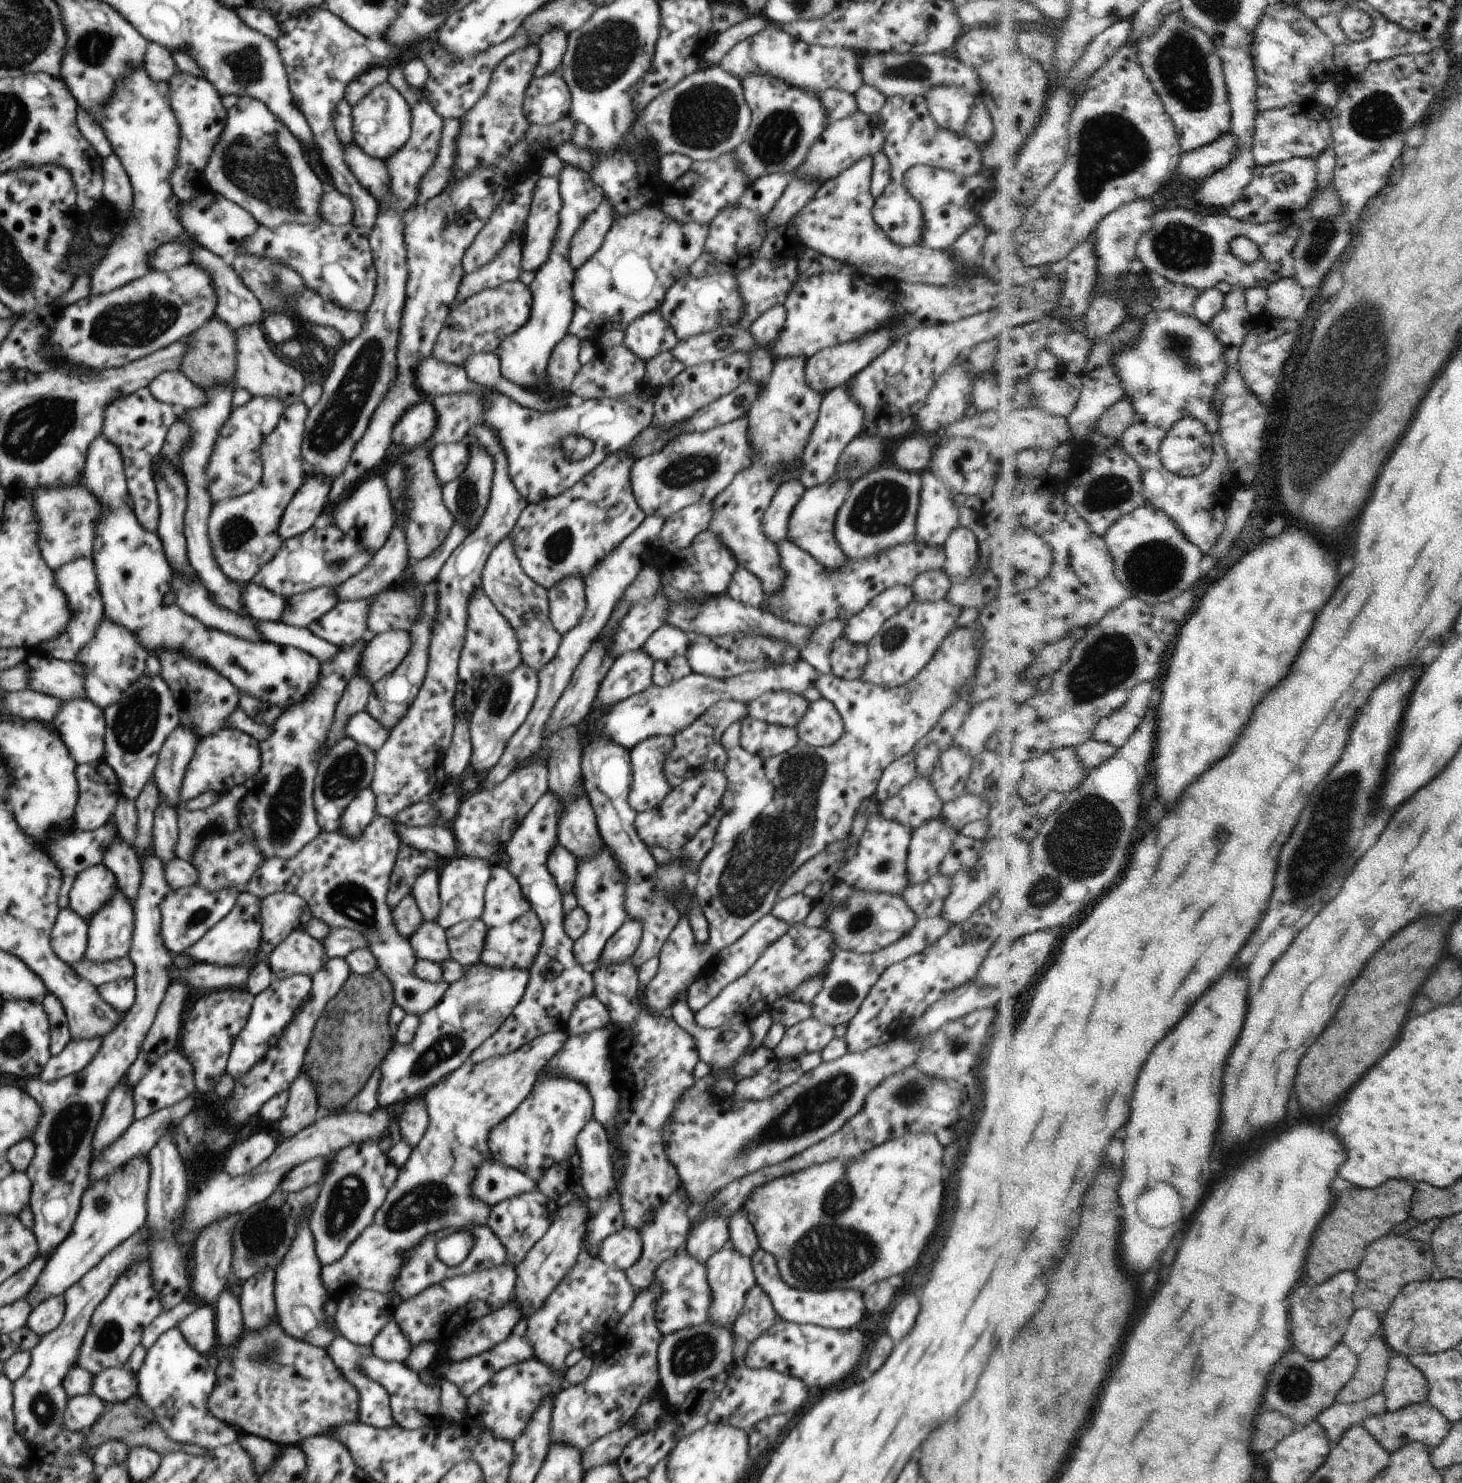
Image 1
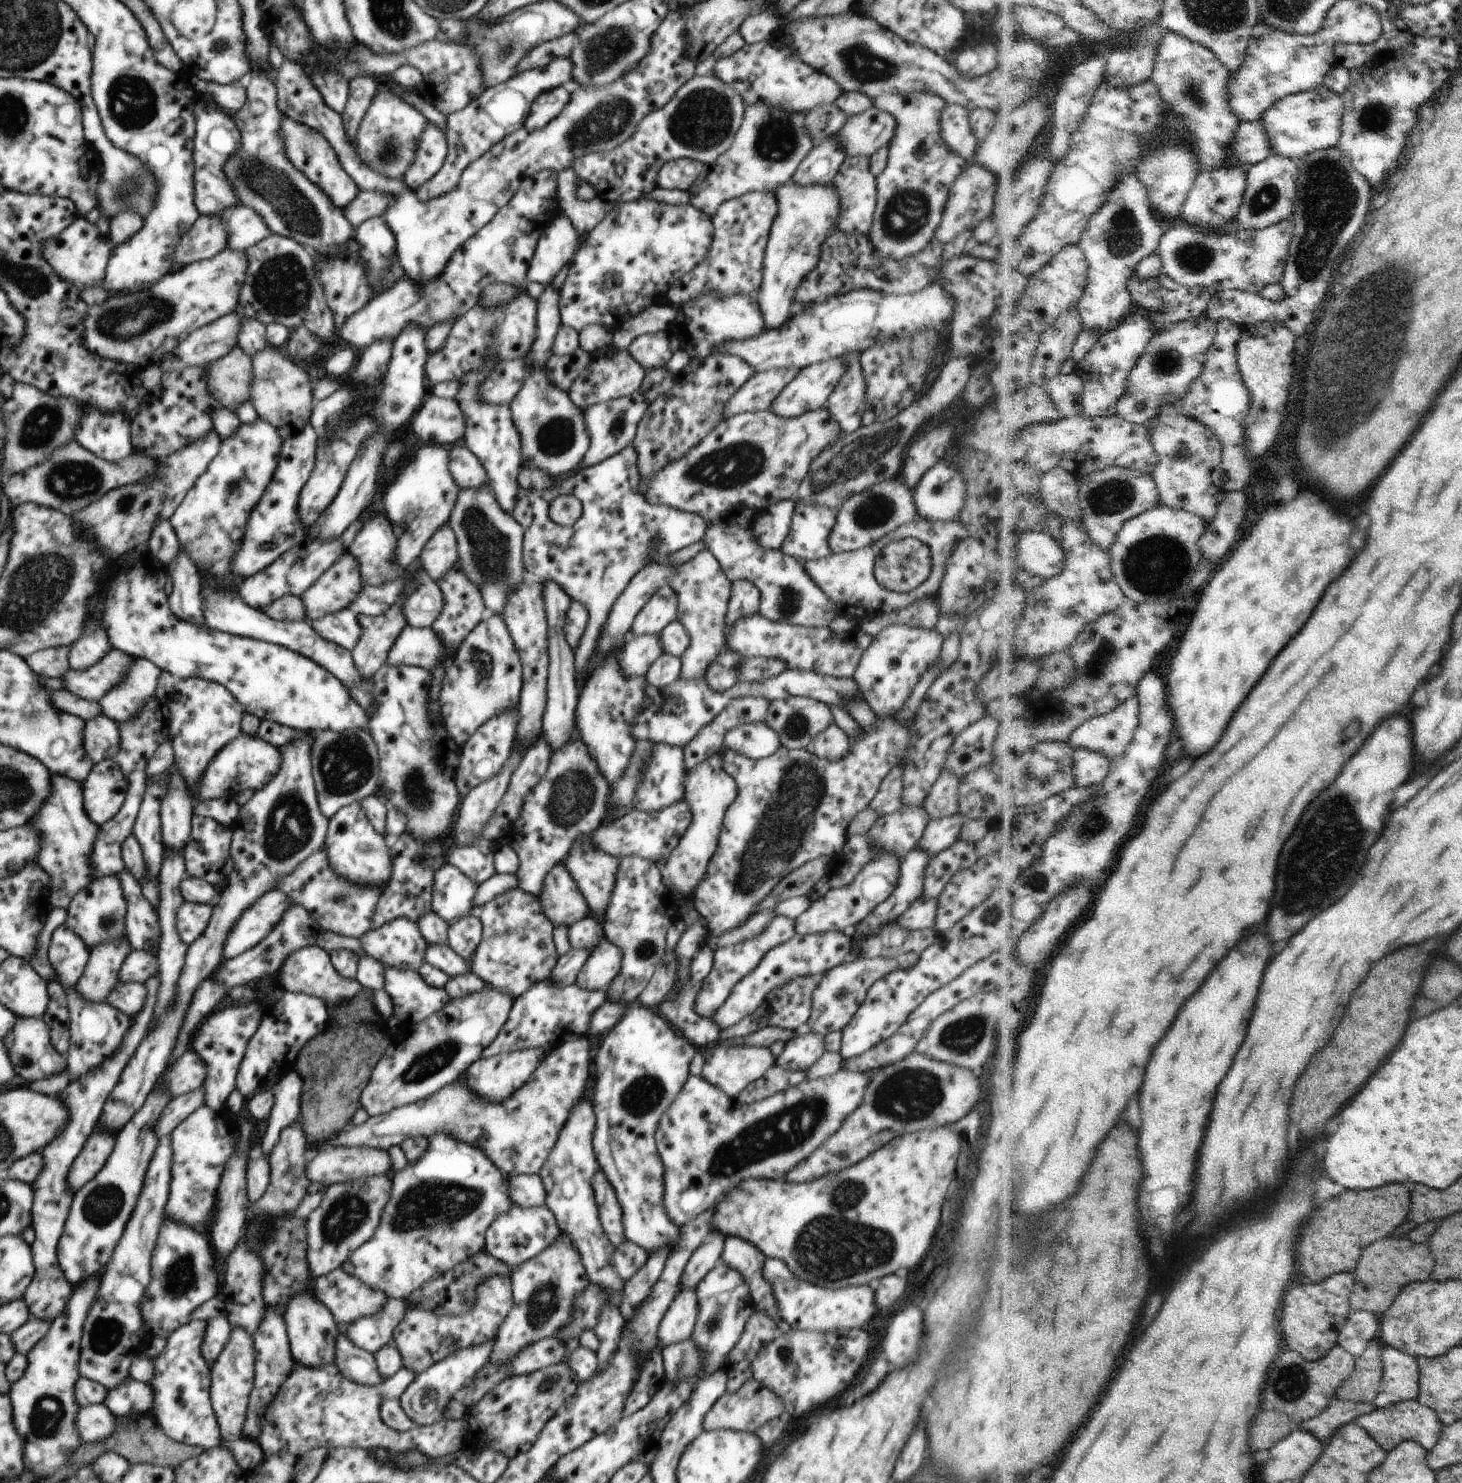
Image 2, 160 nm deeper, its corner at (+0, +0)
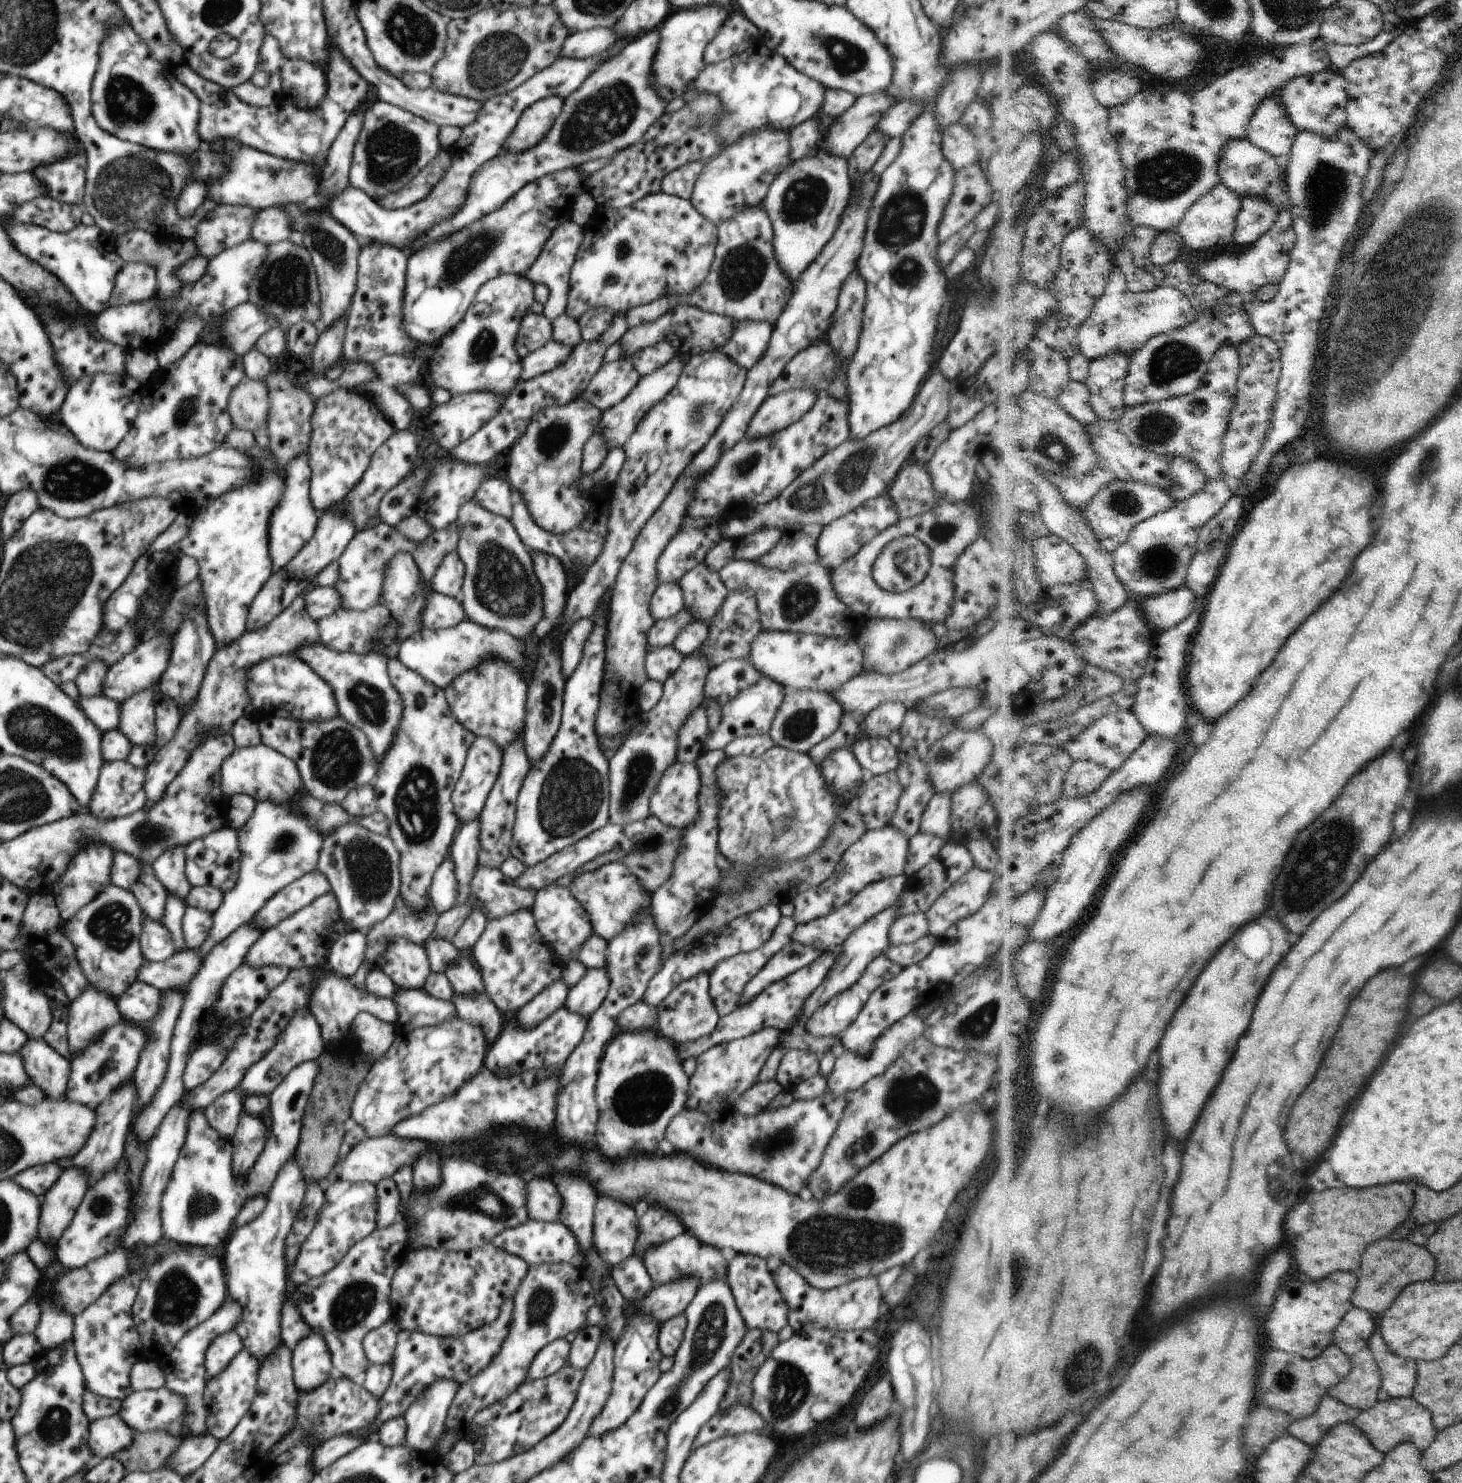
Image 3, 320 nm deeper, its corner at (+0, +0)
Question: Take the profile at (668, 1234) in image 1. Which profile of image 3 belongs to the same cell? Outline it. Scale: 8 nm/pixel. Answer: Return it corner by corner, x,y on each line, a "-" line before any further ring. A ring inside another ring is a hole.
633,1315
626,1317
625,1327
620,1340
614,1349
614,1374
611,1393
600,1414
594,1419
588,1437
602,1437
622,1426
639,1409
640,1403
648,1390
656,1384
662,1374
658,1364
663,1357
660,1352
657,1336
660,1323
648,1315

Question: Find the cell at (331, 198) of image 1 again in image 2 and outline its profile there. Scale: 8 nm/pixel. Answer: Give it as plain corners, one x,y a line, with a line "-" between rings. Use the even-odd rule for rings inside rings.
360,191
343,213
356,229
366,219
382,217
392,202
391,194
380,191

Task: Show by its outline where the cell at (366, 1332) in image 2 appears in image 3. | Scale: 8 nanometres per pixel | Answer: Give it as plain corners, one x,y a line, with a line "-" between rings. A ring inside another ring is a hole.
390,1318
381,1327
366,1334
363,1340
363,1347
370,1365
391,1364
399,1331
397,1320

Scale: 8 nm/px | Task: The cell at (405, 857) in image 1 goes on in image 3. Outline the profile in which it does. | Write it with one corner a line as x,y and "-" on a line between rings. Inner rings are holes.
399,896
394,910
366,933
365,963
369,972
382,970
391,939
399,937
424,946
426,939
433,933
437,918
438,914
434,911
426,915
412,913

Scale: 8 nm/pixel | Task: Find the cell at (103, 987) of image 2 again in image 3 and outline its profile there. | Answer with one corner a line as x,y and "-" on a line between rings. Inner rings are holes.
87,985
86,990
73,1002
69,1008
69,1019
67,1024
68,1034
68,1044
69,1044
69,1054
72,1060
72,1057
78,1057
79,1054
82,1054
85,1049
87,1049
92,1043
95,1043
97,1039
101,1037
109,1028
116,1026
124,1020
119,1013
118,1007
114,999
101,993
100,991
94,990
92,986

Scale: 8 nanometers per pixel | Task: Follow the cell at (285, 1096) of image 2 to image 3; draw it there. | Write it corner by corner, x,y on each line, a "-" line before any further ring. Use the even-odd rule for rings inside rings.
317,1060
303,1062
293,1068
272,1094
269,1094
272,1135
266,1141
254,1166
241,1178
234,1176
231,1139
221,1137
210,1126
201,1109
191,1112
184,1146
161,1198
160,1216
164,1238
180,1245
222,1251
234,1229
233,1220
243,1204
252,1197
267,1196
281,1167
294,1158
300,1142
305,1110
318,1073

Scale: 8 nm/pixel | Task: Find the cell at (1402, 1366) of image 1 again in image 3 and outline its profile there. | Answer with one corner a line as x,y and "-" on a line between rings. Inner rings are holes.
1380,1330
1372,1335
1369,1348
1374,1351
1376,1360
1383,1367
1384,1380
1379,1400
1412,1397
1419,1380
1419,1361
1392,1352

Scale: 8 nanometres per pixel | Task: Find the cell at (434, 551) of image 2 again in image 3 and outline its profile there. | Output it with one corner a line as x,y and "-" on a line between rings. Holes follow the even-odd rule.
452,551
444,557
440,566
436,569
430,585
437,593
460,601
464,575
465,564
457,551

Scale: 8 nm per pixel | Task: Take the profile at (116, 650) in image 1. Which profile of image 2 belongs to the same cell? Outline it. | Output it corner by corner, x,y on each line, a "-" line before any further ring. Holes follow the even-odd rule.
138,658
125,679
99,700
103,714
118,724
130,721
156,698
155,690
160,674
162,670
156,664

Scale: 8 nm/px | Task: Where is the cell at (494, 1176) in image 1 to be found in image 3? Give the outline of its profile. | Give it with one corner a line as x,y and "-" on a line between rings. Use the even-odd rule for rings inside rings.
534,1178
528,1182
527,1213
530,1219
556,1223
562,1209
562,1198
550,1180

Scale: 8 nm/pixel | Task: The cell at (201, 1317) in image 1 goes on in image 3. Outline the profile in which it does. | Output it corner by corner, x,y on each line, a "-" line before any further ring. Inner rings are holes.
235,1330
226,1331
216,1337
205,1354
205,1369
208,1379
216,1378
217,1374
222,1373
242,1349
241,1338

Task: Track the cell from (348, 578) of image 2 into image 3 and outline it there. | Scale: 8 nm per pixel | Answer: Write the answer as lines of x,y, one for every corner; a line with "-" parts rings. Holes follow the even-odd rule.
380,521
377,525
356,532
346,550
338,558
340,577
335,586
340,593
344,609
365,611
383,602
383,584
389,561
396,554
408,553
413,556
418,542
406,538
396,527

